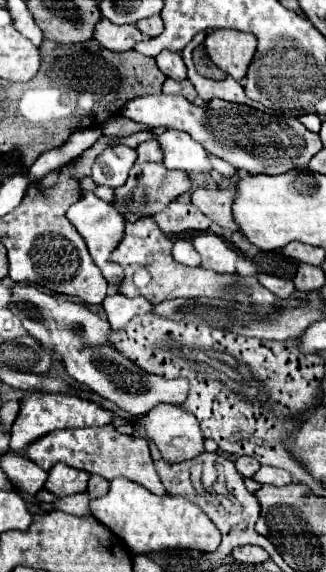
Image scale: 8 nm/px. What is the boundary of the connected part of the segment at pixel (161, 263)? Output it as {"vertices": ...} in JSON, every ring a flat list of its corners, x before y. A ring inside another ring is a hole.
{"vertices":[[140,218,134,224,126,224,126,236,112,252,112,258,120,262,126,274,124,282,120,284,120,292,128,298,142,296,152,304,160,304,166,298,198,298,198,296,224,298,224,300,234,300,242,304,270,304,270,306,280,304,280,308,298,308,308,304,308,300,300,300,300,298,288,298,288,300,278,298,276,294,264,290,264,286,260,286,254,276,238,278,238,274,216,274,214,270,182,266,172,260,170,248,172,248,172,240,166,238,166,234,156,226,152,218]]}

